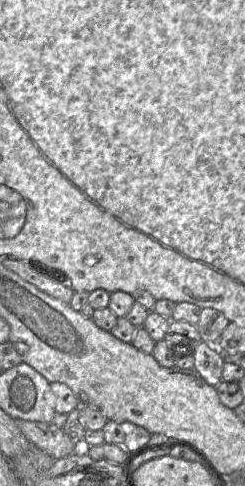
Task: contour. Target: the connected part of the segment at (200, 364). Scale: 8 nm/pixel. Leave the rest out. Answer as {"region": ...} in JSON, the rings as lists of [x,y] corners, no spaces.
{"region":[[[201,341],[194,347],[194,369],[211,386],[222,381],[222,370],[225,359],[214,344]]]}

